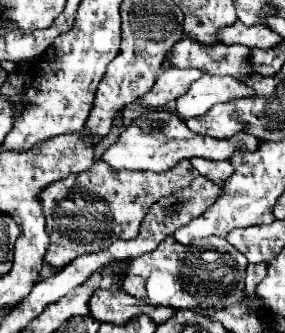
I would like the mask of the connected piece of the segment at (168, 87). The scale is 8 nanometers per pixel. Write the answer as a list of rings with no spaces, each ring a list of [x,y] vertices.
[[[167,67],[155,81],[155,87],[151,87],[151,91],[147,95],[143,95],[139,99],[139,103],[145,109],[163,109],[169,101],[179,99],[179,95],[183,95],[183,91],[187,91],[187,87],[201,75],[203,73],[197,73],[195,69]]]

